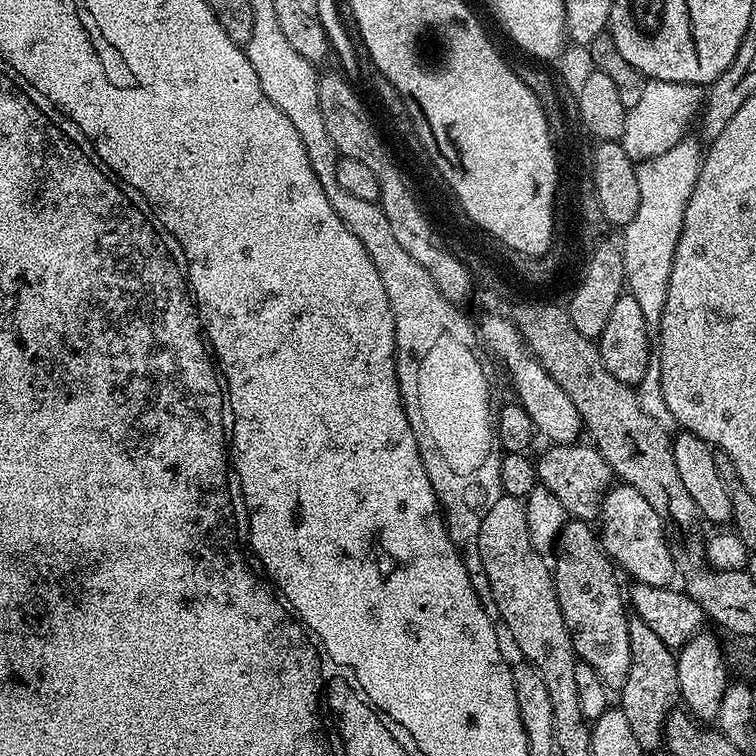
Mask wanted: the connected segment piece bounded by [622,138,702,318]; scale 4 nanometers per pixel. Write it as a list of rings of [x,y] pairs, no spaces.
[[[691,138],[677,142],[656,159],[641,160],[636,164],[640,205],[638,214],[623,229],[624,274],[627,291],[642,306],[645,316],[659,318],[668,294],[668,279],[680,242],[686,206],[692,197],[702,163],[702,148]]]

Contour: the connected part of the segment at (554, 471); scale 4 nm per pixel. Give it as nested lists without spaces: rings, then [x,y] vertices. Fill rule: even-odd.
[[[588,442],[548,446],[536,460],[536,479],[546,490],[553,492],[569,517],[589,522],[599,517],[604,496],[614,484],[611,466],[606,458],[602,458],[600,451]]]

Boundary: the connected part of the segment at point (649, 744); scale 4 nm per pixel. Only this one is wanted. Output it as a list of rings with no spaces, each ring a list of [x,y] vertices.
[[[635,614],[629,615],[628,625],[630,626],[630,674],[626,677],[626,686],[622,686],[622,690],[618,693],[618,706],[626,714],[626,722],[630,722],[630,730],[634,730],[634,738],[638,738],[638,746],[642,746],[645,753],[652,754],[652,751],[658,749],[664,743],[664,723],[666,718],[672,712],[673,708],[681,703],[680,687],[678,686],[678,666],[676,665],[677,653],[666,646],[666,642],[662,642],[662,638],[658,638],[658,634],[654,634],[654,630],[650,630],[650,626],[646,626],[646,622],[642,622],[642,618]]]

